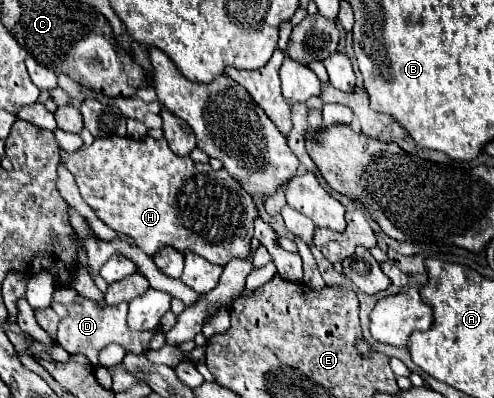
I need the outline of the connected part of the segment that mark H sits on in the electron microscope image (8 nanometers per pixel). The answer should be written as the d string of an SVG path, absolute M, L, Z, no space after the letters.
M106 136L96 138L90 146L78 152L60 152L62 164L74 174L84 202L96 212L96 216L112 230L126 234L134 244L150 258L164 246L172 246L180 254L196 252L214 264L226 264L232 258L248 260L254 220L258 208L252 196L234 180L224 168L212 170L210 164L194 162L192 158L180 158L170 152L164 138L154 140L150 136L134 140L130 136Z

